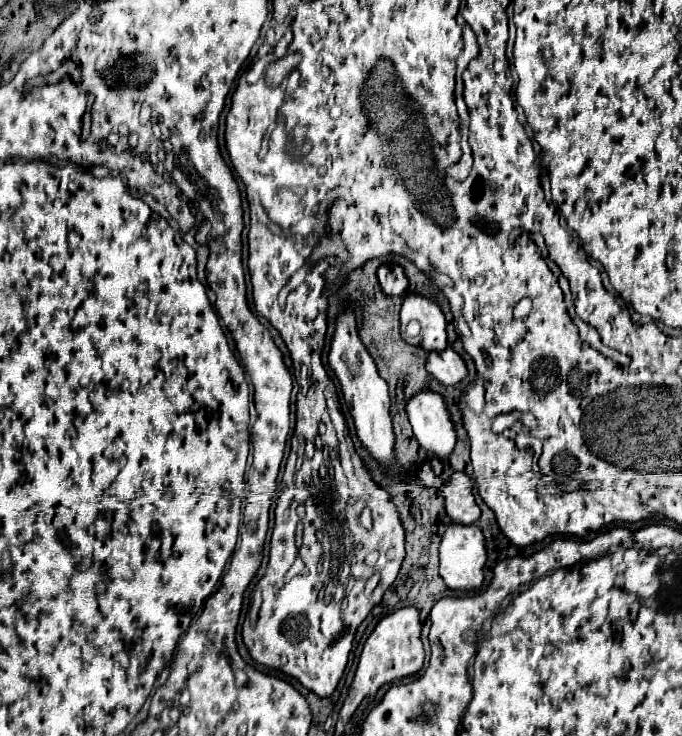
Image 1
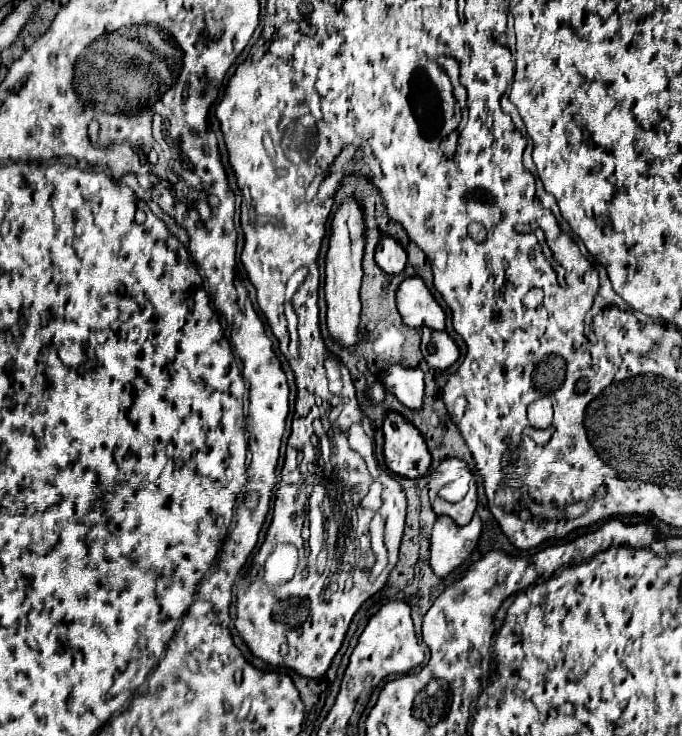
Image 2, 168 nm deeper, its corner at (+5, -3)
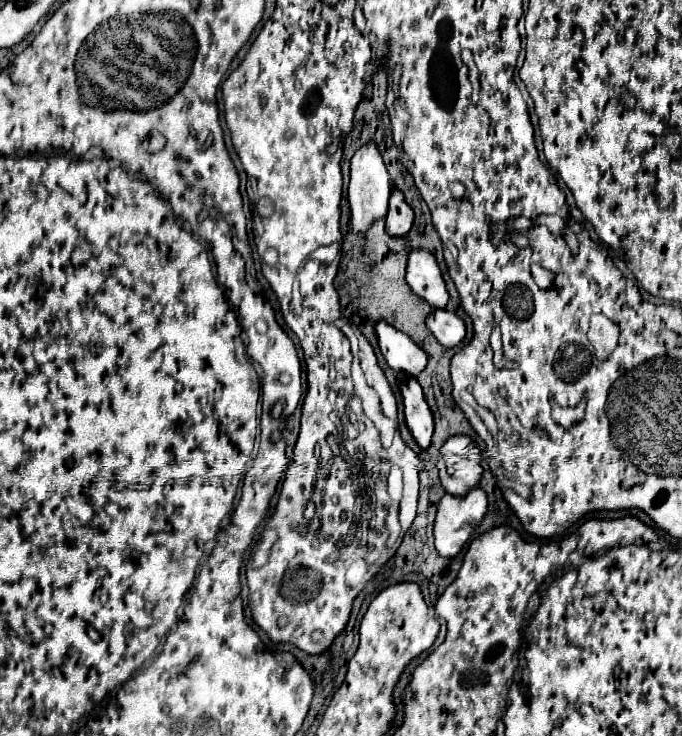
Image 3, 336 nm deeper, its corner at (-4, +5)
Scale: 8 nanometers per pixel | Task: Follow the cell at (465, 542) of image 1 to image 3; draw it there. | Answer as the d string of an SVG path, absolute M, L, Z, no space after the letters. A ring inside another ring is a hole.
M475 487L463 497L445 493L439 501L435 515L435 545L443 557L455 557L471 537L473 529L481 523L487 511L487 495Z

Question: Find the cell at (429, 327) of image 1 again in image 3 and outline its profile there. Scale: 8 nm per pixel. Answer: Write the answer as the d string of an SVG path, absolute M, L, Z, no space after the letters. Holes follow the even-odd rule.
M413 249L407 263L407 283L415 295L425 299L431 307L445 309L449 303L449 293L445 289L443 275L439 271L437 259L431 251Z

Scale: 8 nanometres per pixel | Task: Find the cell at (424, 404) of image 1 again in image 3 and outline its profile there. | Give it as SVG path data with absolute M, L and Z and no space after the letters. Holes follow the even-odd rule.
M383 319L375 323L375 331L379 337L381 353L391 369L405 371L409 377L417 377L425 369L427 353L409 335Z

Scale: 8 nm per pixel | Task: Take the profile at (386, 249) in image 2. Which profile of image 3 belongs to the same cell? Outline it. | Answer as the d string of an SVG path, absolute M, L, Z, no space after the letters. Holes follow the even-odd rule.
M397 187L391 189L391 199L385 219L389 235L405 235L413 225L413 209L407 205L403 193Z

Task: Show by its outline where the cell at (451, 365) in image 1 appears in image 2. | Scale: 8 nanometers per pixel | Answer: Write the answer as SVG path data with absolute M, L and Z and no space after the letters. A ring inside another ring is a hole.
M422 327L422 355L432 369L448 371L460 357L456 343L448 337L448 333L434 333L428 327Z

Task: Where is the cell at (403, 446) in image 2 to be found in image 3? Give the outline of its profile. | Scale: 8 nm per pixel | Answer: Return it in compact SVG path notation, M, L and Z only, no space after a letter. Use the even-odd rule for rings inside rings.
M401 373L401 395L405 403L405 419L407 427L411 429L415 441L421 445L421 449L429 447L431 435L433 435L433 413L423 397L421 385L415 377L407 377Z

